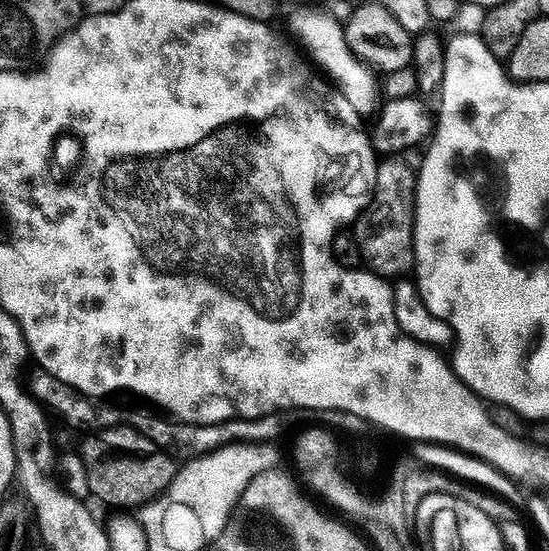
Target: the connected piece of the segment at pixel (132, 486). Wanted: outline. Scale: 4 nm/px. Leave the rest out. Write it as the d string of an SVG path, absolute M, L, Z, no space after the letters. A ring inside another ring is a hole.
M85 437L79 448L83 465L87 469L87 485L92 498L102 499L117 507L113 509L133 509L152 503L160 497L177 476L178 460L172 454L160 449L150 450L150 455L116 455L101 439Z

